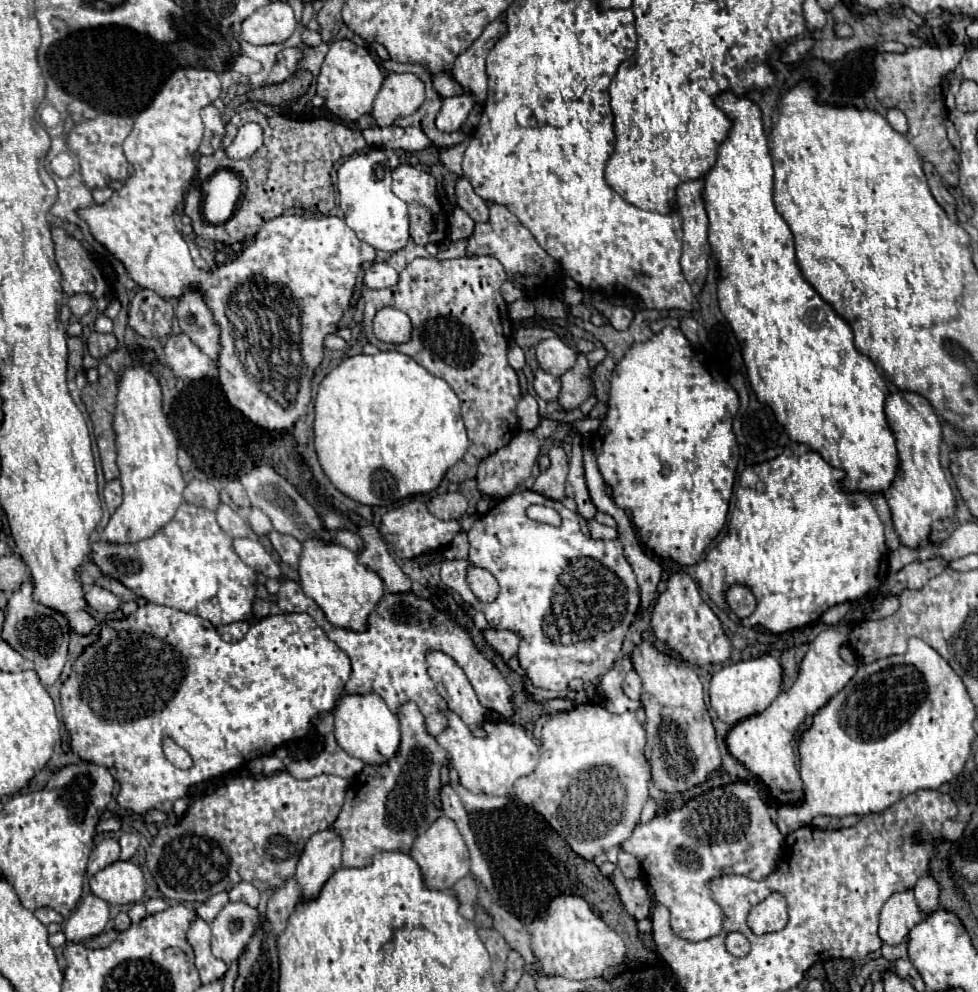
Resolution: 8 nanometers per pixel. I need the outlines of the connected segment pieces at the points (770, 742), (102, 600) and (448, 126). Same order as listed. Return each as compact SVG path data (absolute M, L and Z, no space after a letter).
M842 624L822 631L810 643L806 657L802 659L796 683L786 693L776 697L776 701L764 713L756 713L736 723L726 737L728 751L740 763L744 763L748 771L758 775L768 785L772 797L782 805L794 803L804 795L802 779L796 769L796 745L794 745L794 737L798 735L800 725L804 723L806 717L814 715L822 705L826 705L828 699L834 697L856 675L856 665L846 663L839 653L840 647L848 640L849 632L850 627Z
M94 585L92 589L86 591L86 601L94 611L100 611L100 613L114 613L116 609L122 607L122 601L114 593L110 593L98 585Z
M454 95L444 99L442 109L436 117L436 127L446 133L460 129L462 123L468 119L472 107L474 107L474 99L470 95Z

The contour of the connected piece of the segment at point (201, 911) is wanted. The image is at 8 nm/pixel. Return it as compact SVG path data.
M216 893L212 895L208 901L196 905L196 913L200 919L204 919L206 923L212 923L214 917L218 915L218 911L228 903L228 893Z

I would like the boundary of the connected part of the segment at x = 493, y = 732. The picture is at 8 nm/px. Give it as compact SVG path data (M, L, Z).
M448 713L450 725L436 741L448 751L448 757L454 769L460 775L460 783L472 793L512 793L514 781L518 777L528 775L538 765L538 747L526 735L522 725L508 721L488 721L484 729L488 729L486 739L472 737L470 729L456 717L456 713Z

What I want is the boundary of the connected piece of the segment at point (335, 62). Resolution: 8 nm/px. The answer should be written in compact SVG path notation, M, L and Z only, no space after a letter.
M350 39L332 41L318 75L318 95L322 95L326 99L324 105L346 123L352 123L372 111L374 99L384 81L380 65L368 51L366 47L358 46Z

